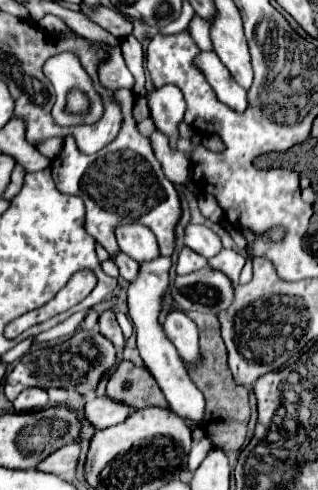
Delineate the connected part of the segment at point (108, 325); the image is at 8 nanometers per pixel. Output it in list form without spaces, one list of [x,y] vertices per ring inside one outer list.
[[[104,312],[104,314],[100,316],[100,322],[98,322],[98,324],[100,324],[100,332],[104,334],[104,338],[108,338],[108,340],[116,346],[116,350],[122,350],[122,348],[126,346],[124,334],[122,334],[118,322],[116,322],[114,312]]]

